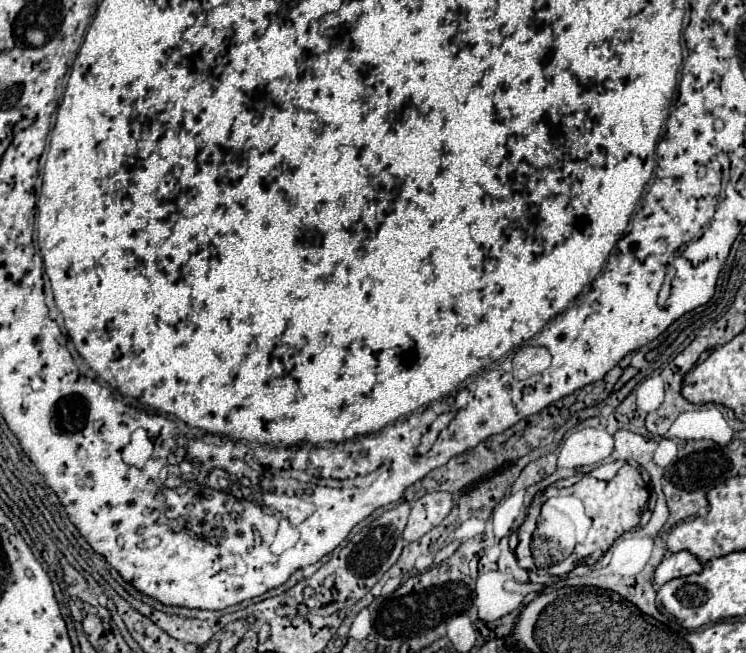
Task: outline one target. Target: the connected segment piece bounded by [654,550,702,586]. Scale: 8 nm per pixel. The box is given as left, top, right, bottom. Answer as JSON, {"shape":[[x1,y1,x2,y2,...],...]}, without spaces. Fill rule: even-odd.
{"shape":[[674,552,674,554,668,554,660,566,656,568,656,574,654,574,654,580,658,586,666,584,668,580,672,578,680,578,680,576,688,576,688,574,698,574,702,572,702,562,692,554,692,552]]}

